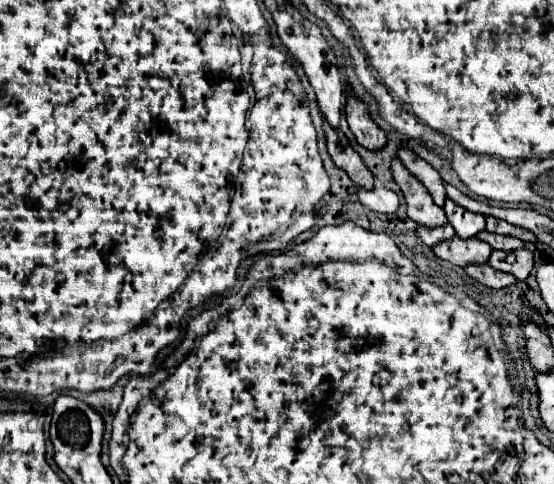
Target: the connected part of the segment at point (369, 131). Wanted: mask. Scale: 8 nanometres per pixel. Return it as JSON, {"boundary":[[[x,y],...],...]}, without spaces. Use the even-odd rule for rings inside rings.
{"boundary":[[[351,91],[347,93],[347,109],[345,109],[345,117],[347,123],[357,139],[357,143],[369,151],[379,151],[387,145],[387,137],[385,133],[373,123],[373,119],[367,113],[365,103],[361,103],[359,99],[355,99],[351,95]]]}

